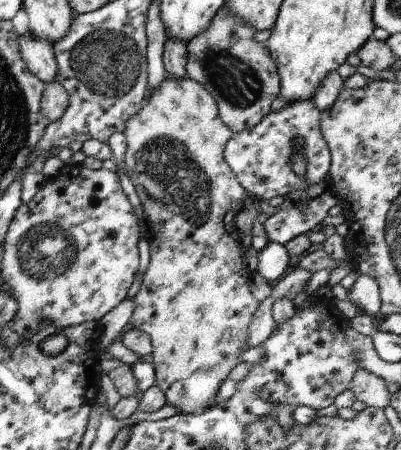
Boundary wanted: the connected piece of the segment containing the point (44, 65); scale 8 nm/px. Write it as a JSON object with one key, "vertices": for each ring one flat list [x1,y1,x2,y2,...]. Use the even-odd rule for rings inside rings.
{"vertices":[[27,33,22,34,19,39,19,50,32,74,45,84,56,80,59,71,52,44,34,39]]}

